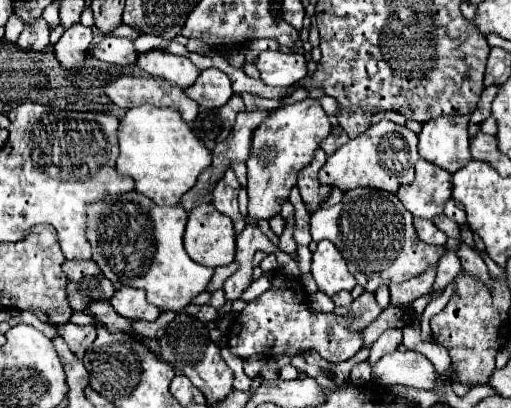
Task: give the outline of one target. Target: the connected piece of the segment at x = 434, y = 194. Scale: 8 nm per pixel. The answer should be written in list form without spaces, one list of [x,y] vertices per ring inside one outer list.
[[[418,159],[414,183],[402,185],[396,195],[414,217],[434,219],[444,211],[446,201],[452,197],[452,175]]]

